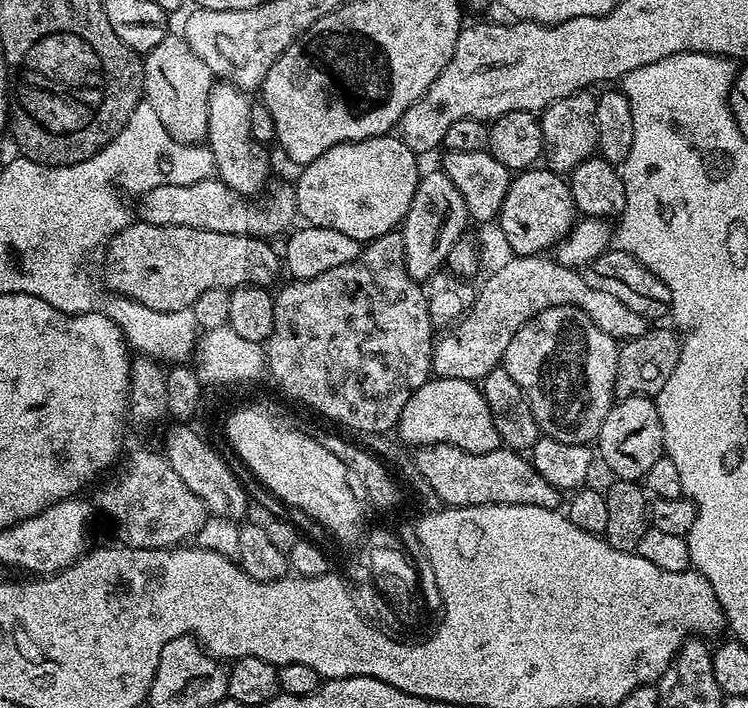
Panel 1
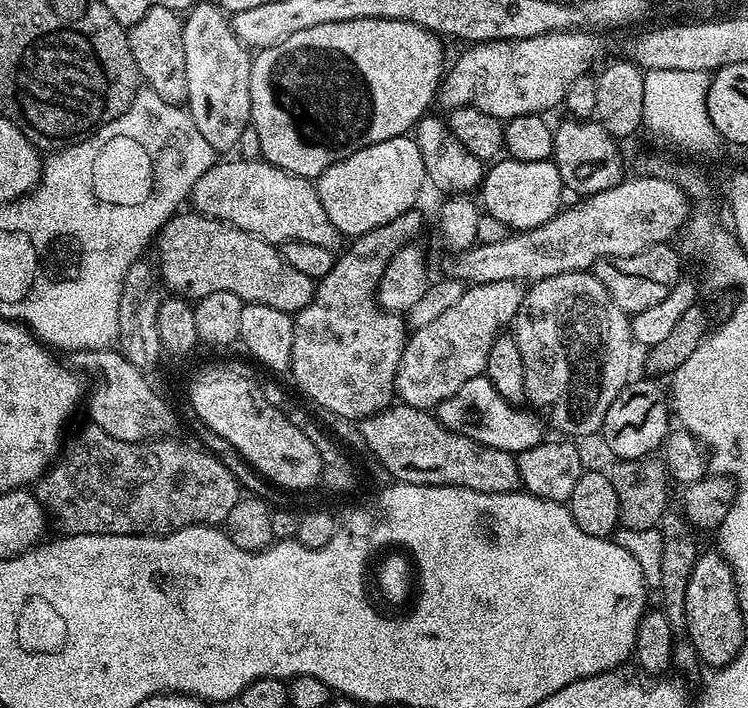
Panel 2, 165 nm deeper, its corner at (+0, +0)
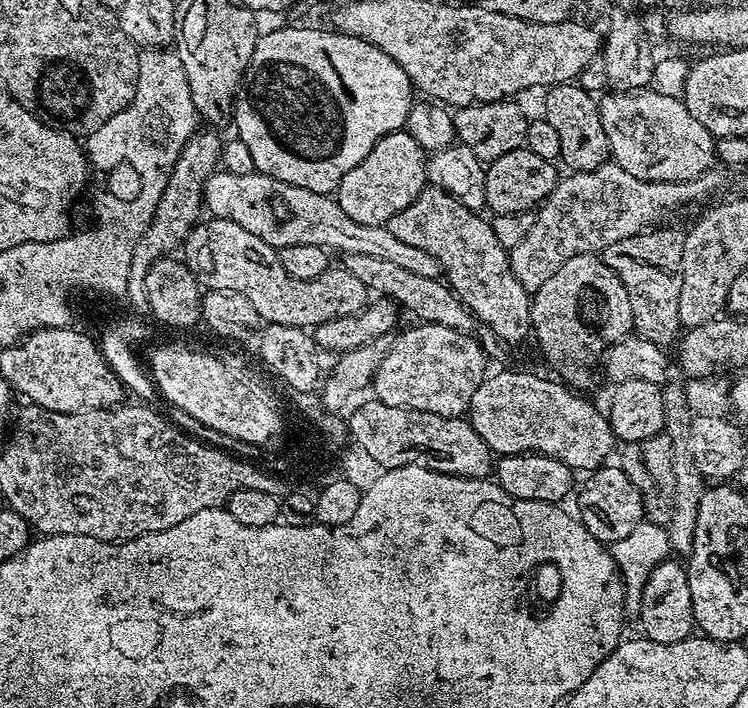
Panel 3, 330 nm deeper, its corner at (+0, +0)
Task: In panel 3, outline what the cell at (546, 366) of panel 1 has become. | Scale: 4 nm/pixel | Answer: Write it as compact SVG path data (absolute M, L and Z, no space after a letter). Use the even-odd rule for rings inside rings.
M586 255L570 258L554 272L540 289L531 293L532 297L532 336L544 355L544 360L552 364L557 377L572 390L584 390L592 384L592 375L598 372L598 365L611 344L617 344L633 331L630 314L630 298L626 298L626 286L604 264L599 255Z

